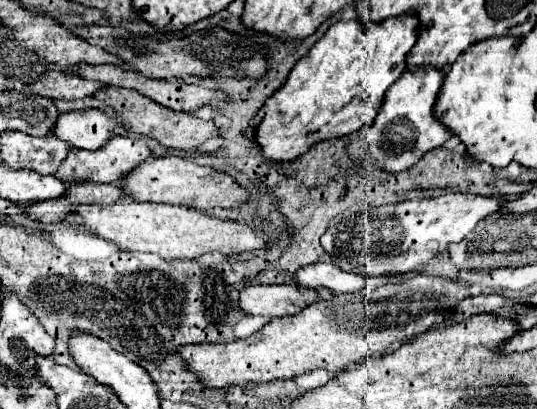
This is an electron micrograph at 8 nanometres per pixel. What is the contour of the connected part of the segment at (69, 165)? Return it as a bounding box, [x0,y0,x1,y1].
[56,136,154,184]

